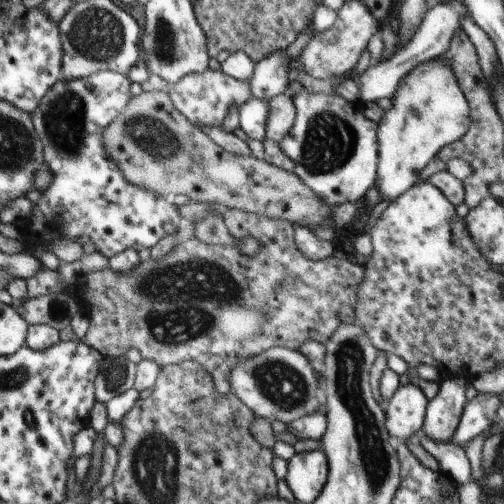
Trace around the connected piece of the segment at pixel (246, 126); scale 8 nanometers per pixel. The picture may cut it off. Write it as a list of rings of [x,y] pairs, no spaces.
[[[249,99],[239,108],[239,128],[248,139],[263,141],[269,116],[267,100]]]

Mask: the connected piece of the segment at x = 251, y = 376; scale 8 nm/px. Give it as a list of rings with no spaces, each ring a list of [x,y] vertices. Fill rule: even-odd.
[[[271,347],[236,363],[229,373],[231,392],[256,416],[284,424],[293,422],[324,405],[314,366],[296,349]]]

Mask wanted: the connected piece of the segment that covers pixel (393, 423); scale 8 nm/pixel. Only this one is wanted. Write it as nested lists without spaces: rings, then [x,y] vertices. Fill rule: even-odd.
[[[399,386],[384,411],[388,435],[406,441],[422,432],[428,402],[418,386]]]

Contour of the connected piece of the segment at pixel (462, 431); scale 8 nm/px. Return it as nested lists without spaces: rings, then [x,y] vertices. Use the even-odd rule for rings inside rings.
[[[478,393],[473,400],[468,401],[464,406],[460,423],[453,433],[452,442],[464,446],[488,430],[491,424],[500,421],[496,413],[501,404],[499,397],[500,395]]]

